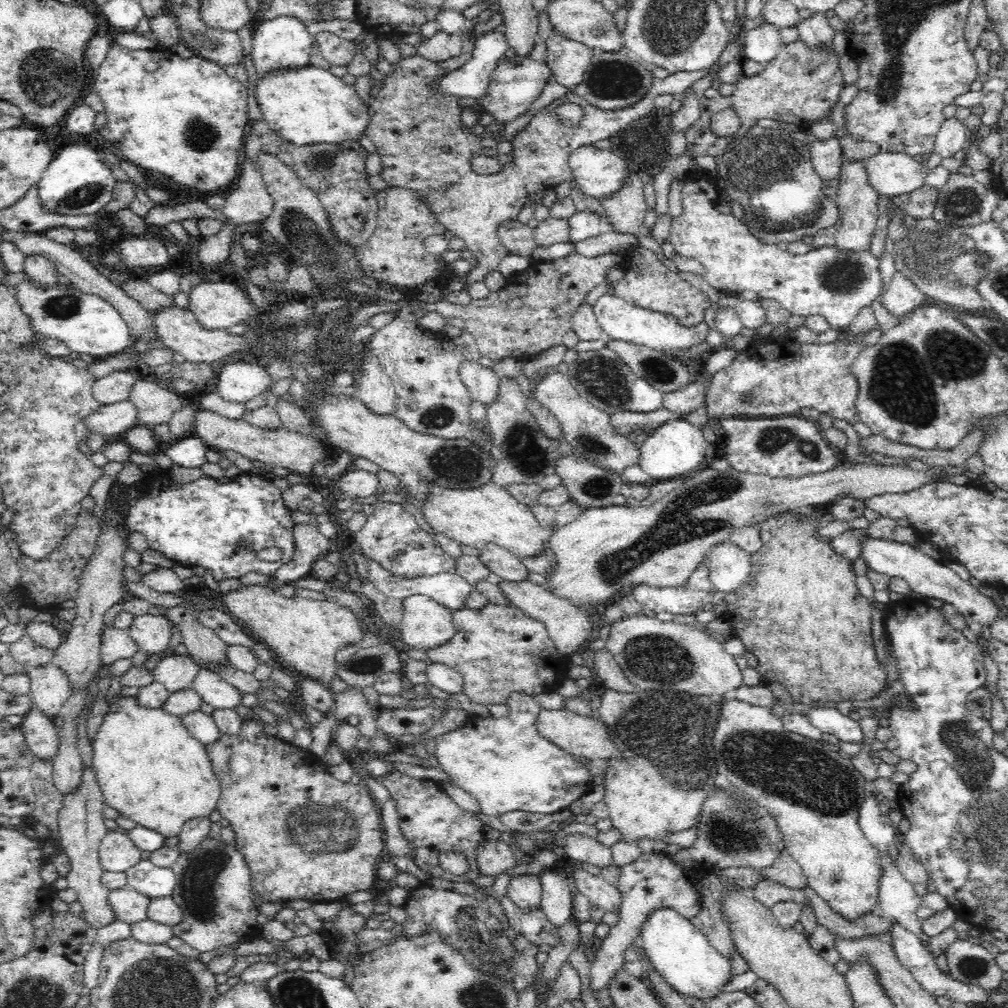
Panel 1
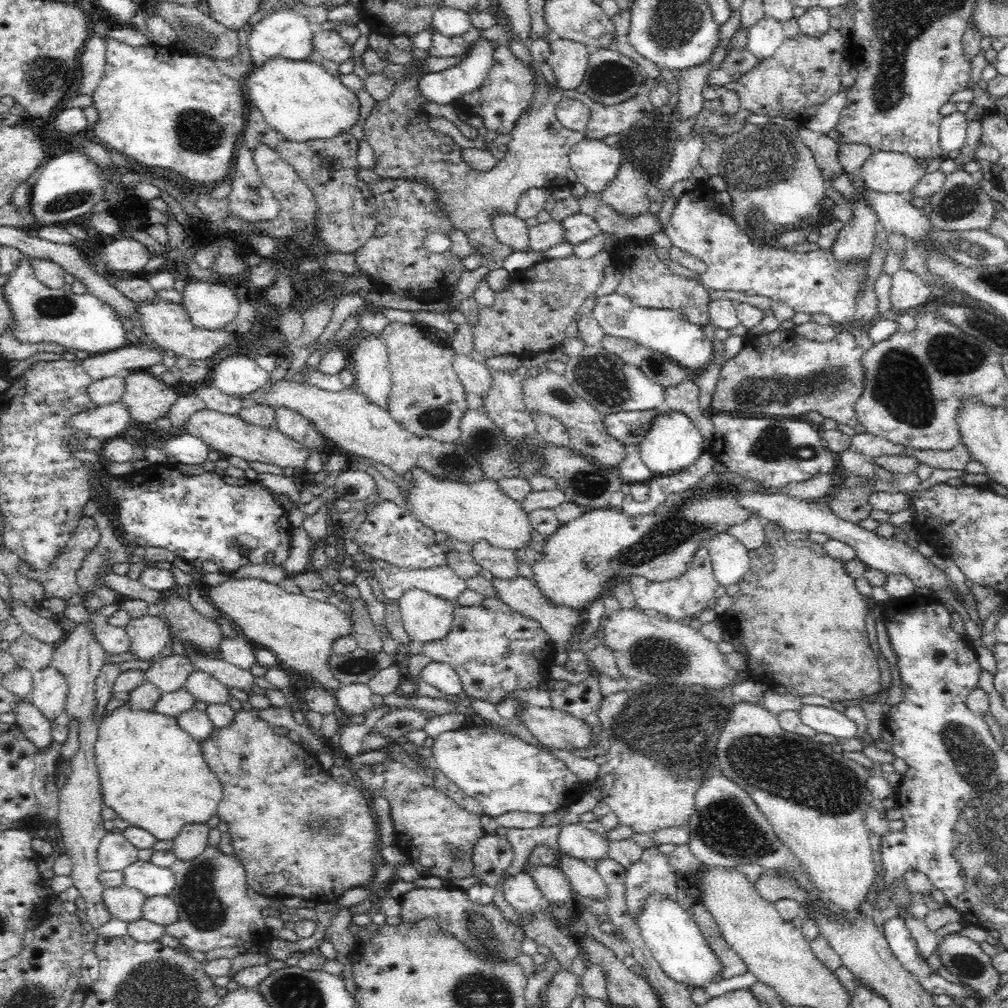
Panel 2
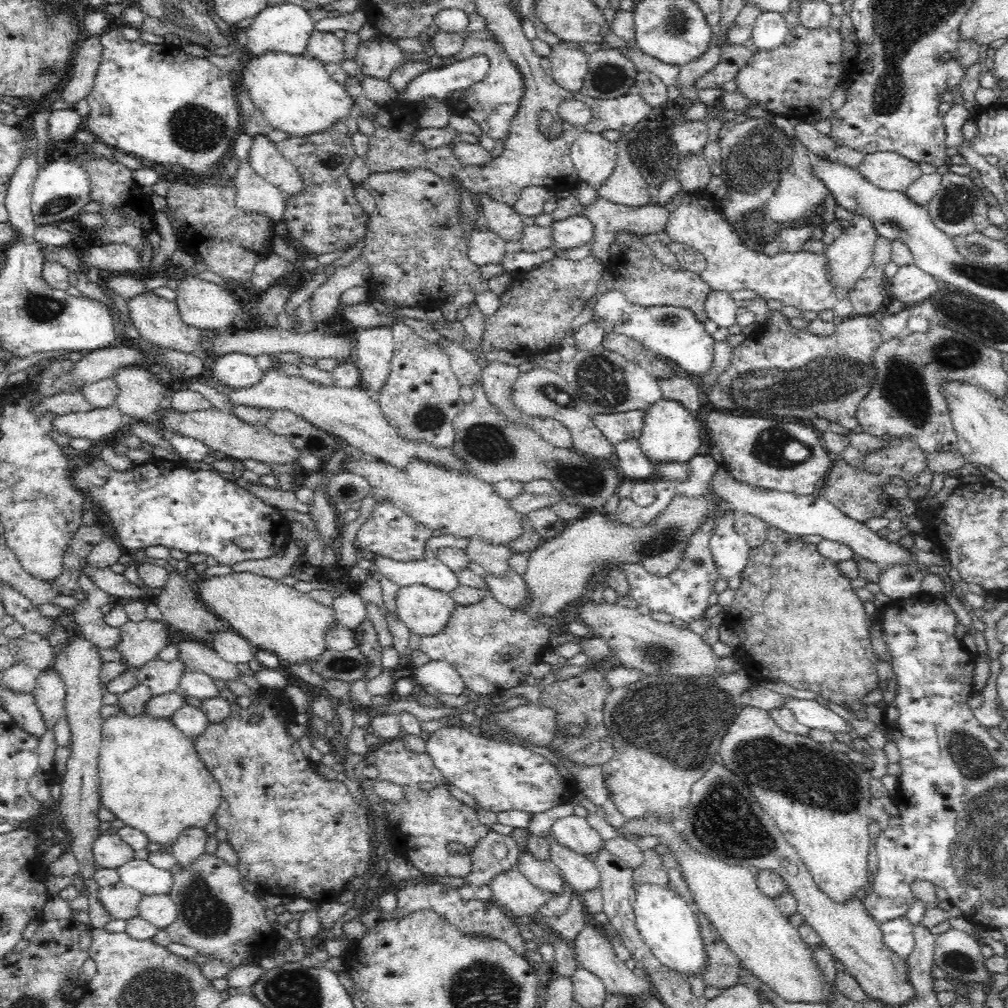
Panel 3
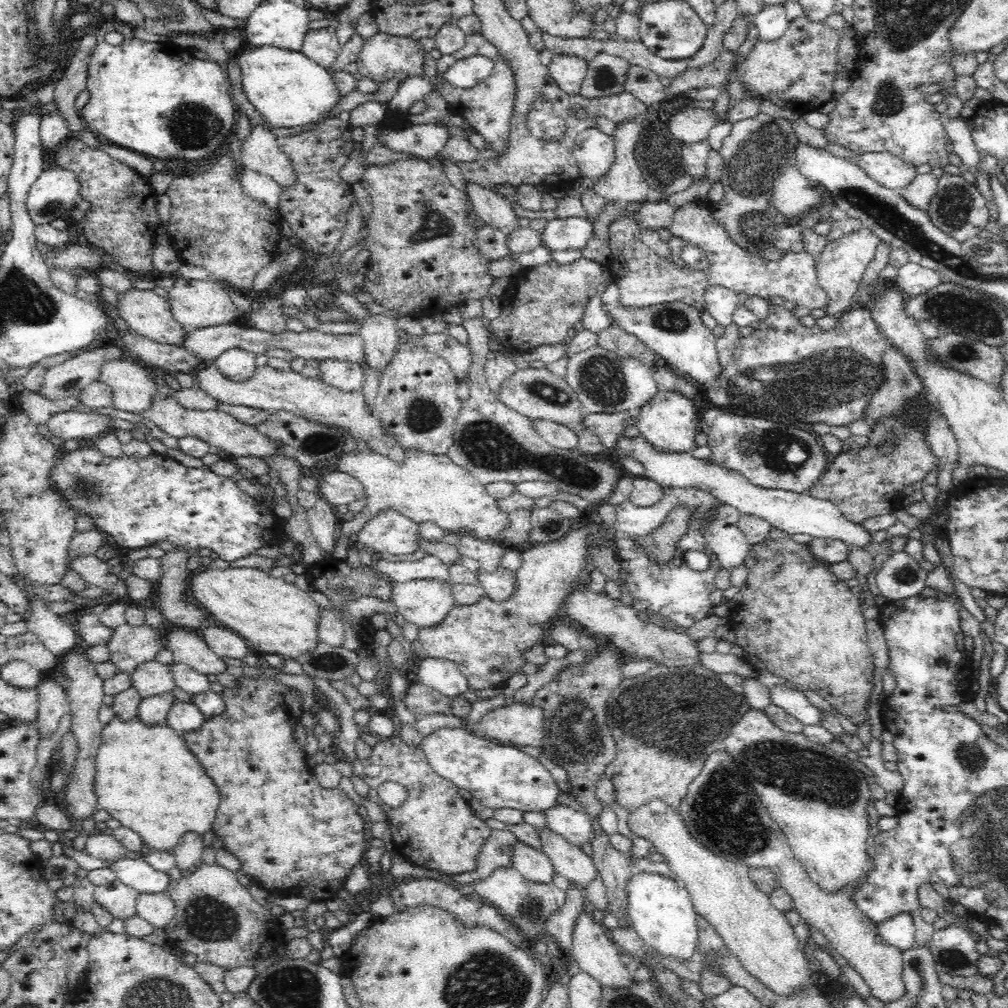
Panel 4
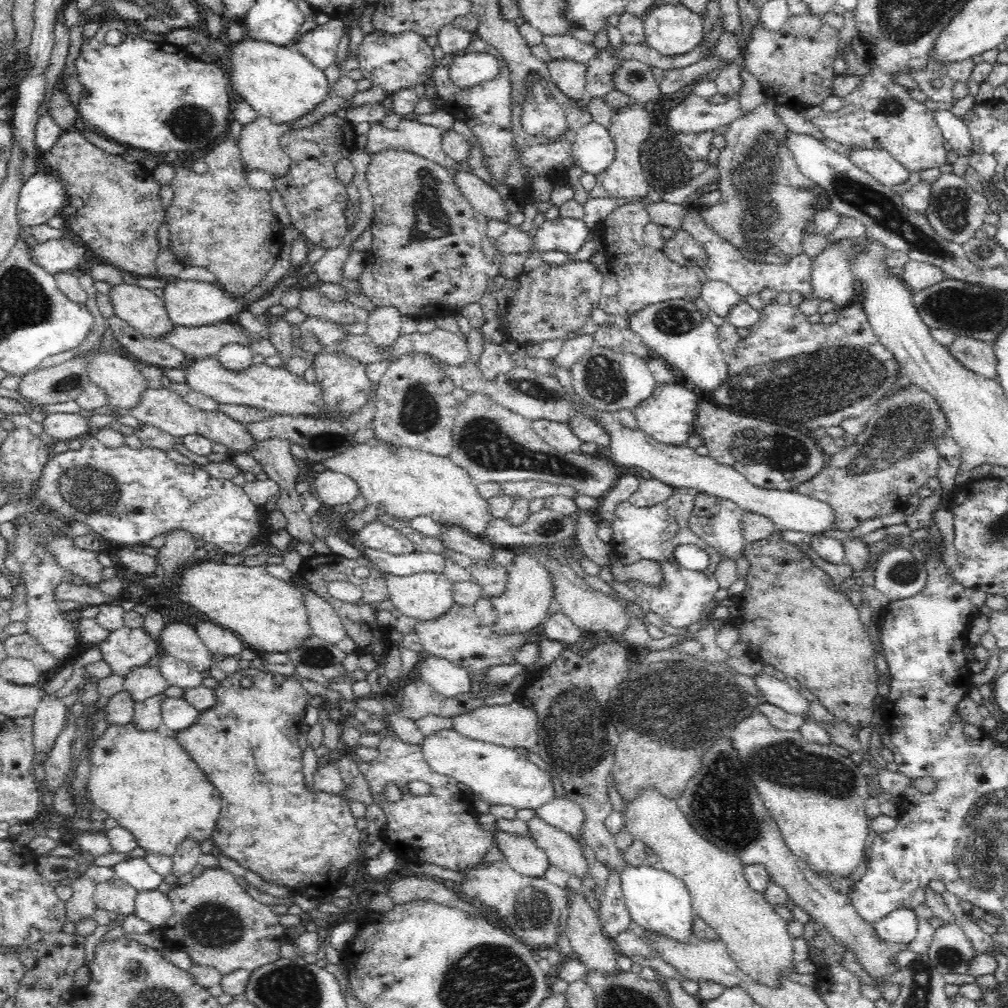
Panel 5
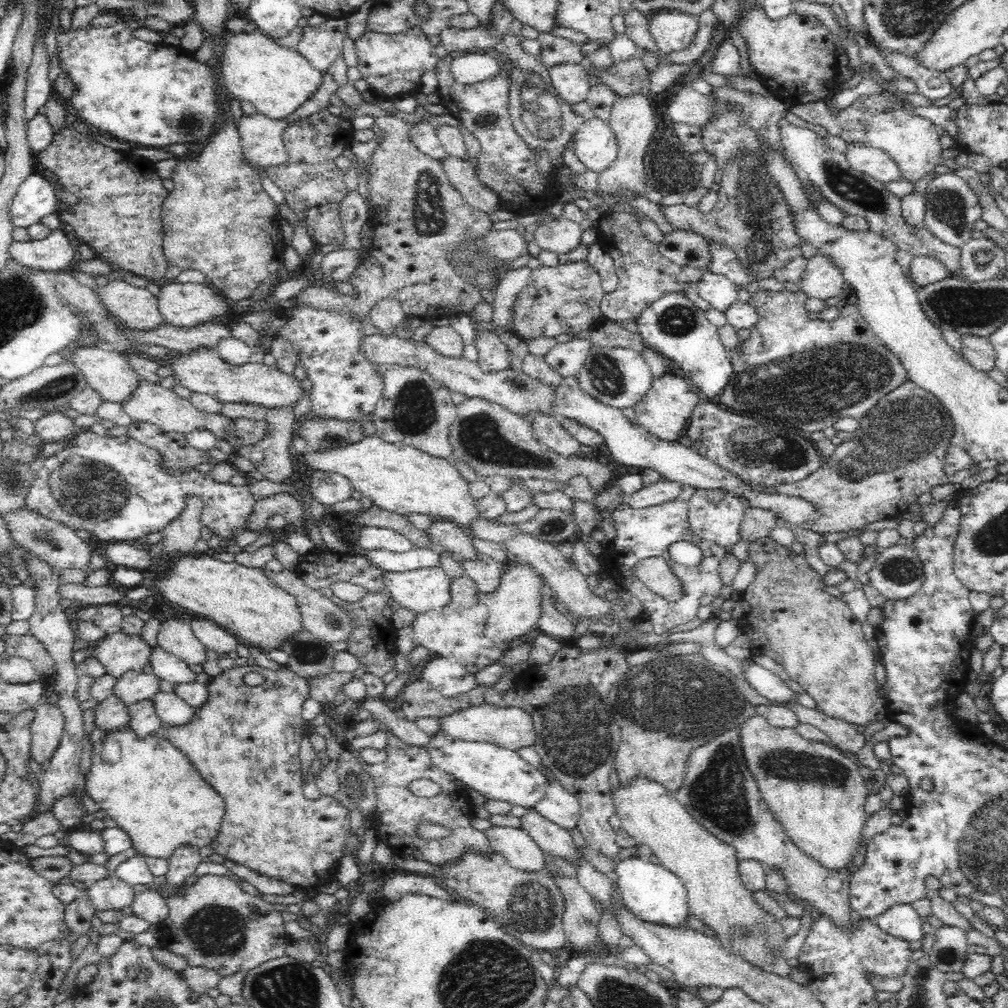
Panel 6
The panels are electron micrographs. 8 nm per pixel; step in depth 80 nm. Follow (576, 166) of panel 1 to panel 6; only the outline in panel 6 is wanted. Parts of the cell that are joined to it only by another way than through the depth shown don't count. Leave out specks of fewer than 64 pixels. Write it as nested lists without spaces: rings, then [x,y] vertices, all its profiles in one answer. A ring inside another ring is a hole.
[[[598,117],[586,119],[582,123],[582,126],[575,134],[574,145],[576,145],[576,156],[578,159],[581,160],[587,170],[595,173],[602,173],[618,157],[619,142],[614,135],[614,131],[612,131],[608,122]]]

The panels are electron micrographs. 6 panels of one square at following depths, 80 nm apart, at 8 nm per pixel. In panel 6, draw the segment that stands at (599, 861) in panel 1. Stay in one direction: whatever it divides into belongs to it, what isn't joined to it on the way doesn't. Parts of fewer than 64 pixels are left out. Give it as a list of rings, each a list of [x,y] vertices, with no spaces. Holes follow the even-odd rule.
[[[547,778],[546,785],[546,794],[535,804],[535,809],[548,820],[554,822],[555,825],[558,825],[568,831],[571,831],[574,827],[577,826],[579,819],[579,812],[581,811],[581,805],[579,804],[578,798],[574,794],[566,791],[566,787],[554,778],[551,780]]]

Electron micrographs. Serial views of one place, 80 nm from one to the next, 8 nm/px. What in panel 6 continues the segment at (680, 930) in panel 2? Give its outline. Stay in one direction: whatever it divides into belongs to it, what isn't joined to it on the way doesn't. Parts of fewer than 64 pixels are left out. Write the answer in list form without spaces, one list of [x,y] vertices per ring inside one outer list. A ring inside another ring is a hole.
[[[628,857],[614,863],[617,886],[624,905],[636,917],[668,927],[686,927],[685,920],[690,914],[686,886],[680,877],[660,864],[648,859]]]

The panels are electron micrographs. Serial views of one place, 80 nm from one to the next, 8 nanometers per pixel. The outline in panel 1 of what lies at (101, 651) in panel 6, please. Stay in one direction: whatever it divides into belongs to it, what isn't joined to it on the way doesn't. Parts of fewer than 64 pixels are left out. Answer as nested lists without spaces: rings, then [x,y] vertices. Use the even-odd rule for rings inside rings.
[[[148,613],[136,616],[126,632],[140,651],[144,650],[146,654],[156,656],[167,648],[173,626],[164,615],[153,616]]]

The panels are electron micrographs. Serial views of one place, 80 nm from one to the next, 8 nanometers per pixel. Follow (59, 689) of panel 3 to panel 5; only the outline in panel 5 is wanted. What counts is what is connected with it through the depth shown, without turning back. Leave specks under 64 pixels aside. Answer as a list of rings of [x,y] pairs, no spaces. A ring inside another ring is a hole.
[[[54,694],[46,695],[33,714],[33,747],[38,753],[48,755],[67,721],[64,700]]]

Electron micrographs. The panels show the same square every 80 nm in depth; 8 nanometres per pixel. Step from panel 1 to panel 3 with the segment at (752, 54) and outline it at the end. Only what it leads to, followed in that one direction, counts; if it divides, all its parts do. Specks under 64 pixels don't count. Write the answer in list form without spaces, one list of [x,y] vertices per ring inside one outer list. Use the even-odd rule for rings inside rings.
[[[761,12],[753,26],[749,44],[754,50],[771,51],[786,42],[787,32],[785,15],[778,12]]]

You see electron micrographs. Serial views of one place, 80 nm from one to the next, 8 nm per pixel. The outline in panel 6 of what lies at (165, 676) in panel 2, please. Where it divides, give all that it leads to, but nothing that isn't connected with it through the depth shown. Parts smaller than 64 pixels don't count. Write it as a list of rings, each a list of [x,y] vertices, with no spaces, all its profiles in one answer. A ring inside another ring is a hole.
[[[130,670],[122,674],[114,686],[114,695],[124,702],[124,705],[131,705],[149,700],[156,696],[159,689],[160,678],[156,677],[153,672],[144,674],[142,671]]]

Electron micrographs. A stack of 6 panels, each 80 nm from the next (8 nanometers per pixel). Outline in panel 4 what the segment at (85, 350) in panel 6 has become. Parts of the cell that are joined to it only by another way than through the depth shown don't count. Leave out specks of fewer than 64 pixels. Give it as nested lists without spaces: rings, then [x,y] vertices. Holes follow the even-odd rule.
[[[124,359],[107,360],[97,380],[111,388],[112,406],[126,412],[139,413],[150,408],[153,396],[158,394],[154,377],[137,362]]]

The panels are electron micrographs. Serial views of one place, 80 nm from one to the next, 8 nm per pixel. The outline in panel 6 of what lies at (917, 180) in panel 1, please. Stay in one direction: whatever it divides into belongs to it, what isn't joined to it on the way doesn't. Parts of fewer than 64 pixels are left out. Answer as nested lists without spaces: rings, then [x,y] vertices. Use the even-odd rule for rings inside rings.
[[[849,144],[845,153],[850,167],[885,185],[900,180],[900,169],[882,150],[864,144]]]

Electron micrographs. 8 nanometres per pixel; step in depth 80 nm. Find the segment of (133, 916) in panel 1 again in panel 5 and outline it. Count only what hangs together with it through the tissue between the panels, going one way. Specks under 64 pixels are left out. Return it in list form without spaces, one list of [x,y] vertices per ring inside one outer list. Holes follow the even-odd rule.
[[[114,876],[107,881],[96,883],[93,902],[98,909],[118,913],[122,918],[134,913],[138,893],[135,888]]]

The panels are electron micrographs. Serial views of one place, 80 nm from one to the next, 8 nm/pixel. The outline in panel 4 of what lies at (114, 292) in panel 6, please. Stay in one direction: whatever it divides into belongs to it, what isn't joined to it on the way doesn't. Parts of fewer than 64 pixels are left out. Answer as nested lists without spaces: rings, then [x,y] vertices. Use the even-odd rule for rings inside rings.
[[[130,288],[119,294],[117,310],[129,328],[154,342],[181,346],[187,333],[174,320],[170,303],[153,290]]]

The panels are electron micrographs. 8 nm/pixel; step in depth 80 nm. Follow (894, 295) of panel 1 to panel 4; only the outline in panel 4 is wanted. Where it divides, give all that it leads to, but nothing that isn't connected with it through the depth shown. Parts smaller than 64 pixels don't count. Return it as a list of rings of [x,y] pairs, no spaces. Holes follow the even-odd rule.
[[[908,261],[904,266],[897,269],[898,274],[894,280],[896,286],[905,299],[916,298],[942,283],[941,274],[935,270],[922,267]]]

